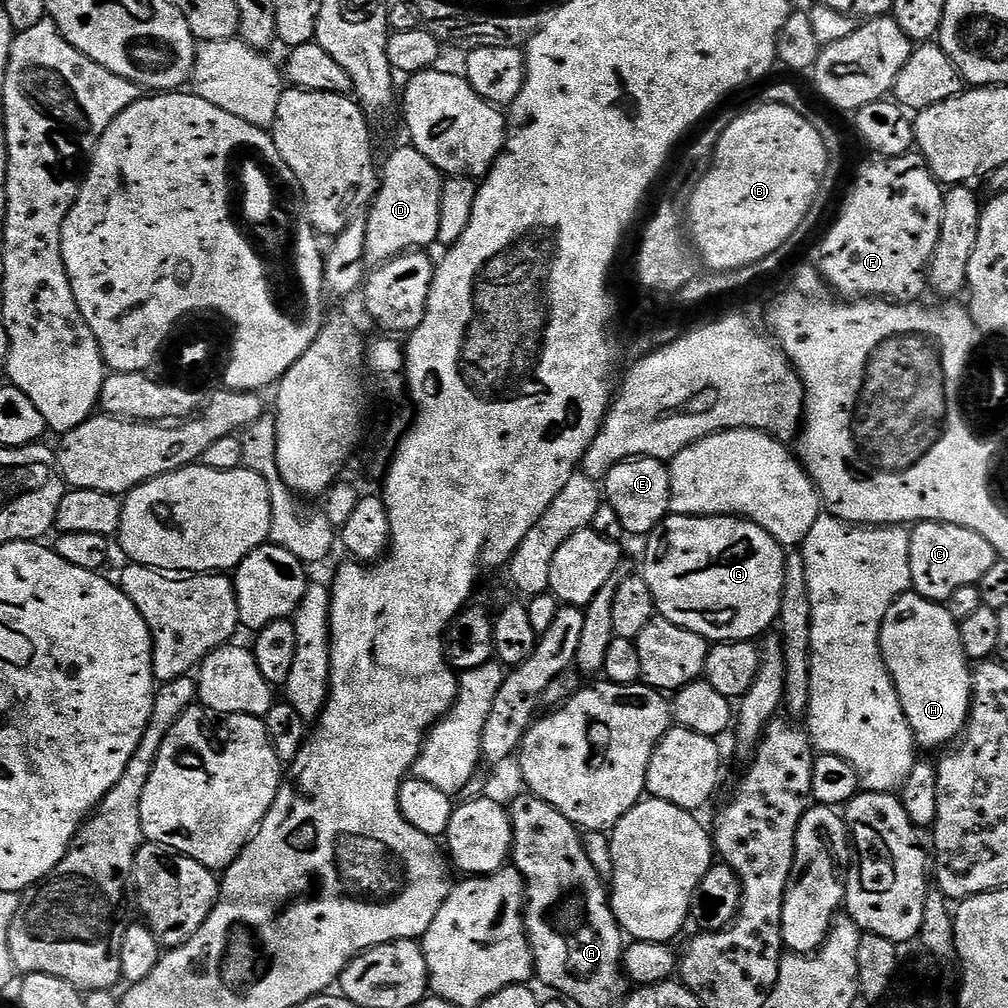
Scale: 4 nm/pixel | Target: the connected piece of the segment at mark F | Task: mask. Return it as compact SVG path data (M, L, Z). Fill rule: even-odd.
M909 154L906 156L889 156L887 158L873 159L873 164L868 164L856 176L856 185L852 188L852 193L848 196L848 201L844 204L844 209L840 212L840 217L832 224L832 229L824 236L824 241L820 244L820 264L818 271L828 282L829 288L833 292L844 298L860 298L867 294L872 298L883 298L893 302L916 302L920 296L926 292L926 273L928 263L932 260L934 246L938 246L938 234L942 230L942 206L944 205L945 189L939 180L928 168L928 163L919 154Z

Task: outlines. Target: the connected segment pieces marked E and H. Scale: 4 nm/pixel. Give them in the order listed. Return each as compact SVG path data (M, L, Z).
M638 456L635 460L623 460L614 465L602 481L602 492L606 502L614 506L618 522L622 522L625 533L630 537L647 537L669 515L670 474L669 465L662 460Z
M914 591L900 595L890 606L880 627L880 652L888 673L895 682L903 714L911 727L912 736L921 748L938 748L953 743L964 730L972 700L970 662L962 650L959 621L939 601L922 598Z

